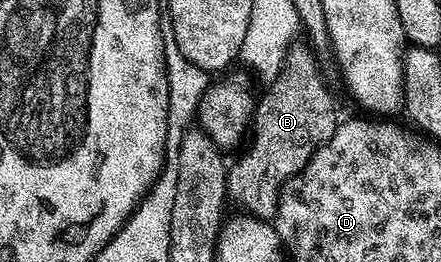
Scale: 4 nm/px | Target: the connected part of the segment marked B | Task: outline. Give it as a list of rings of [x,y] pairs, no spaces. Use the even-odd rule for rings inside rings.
[[[294,41],[283,60],[281,70],[268,83],[269,91],[258,97],[253,112],[249,151],[227,170],[227,194],[252,217],[272,219],[277,213],[277,198],[291,176],[311,160],[311,156],[335,132],[339,121],[333,94],[321,75],[314,47]]]

